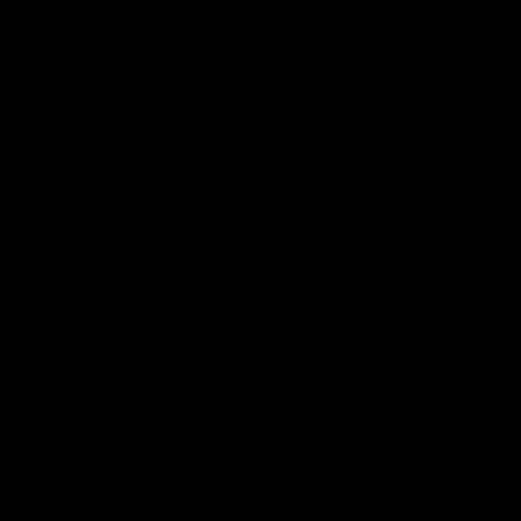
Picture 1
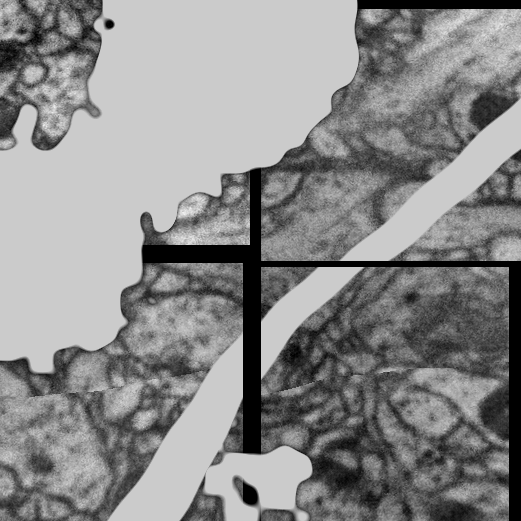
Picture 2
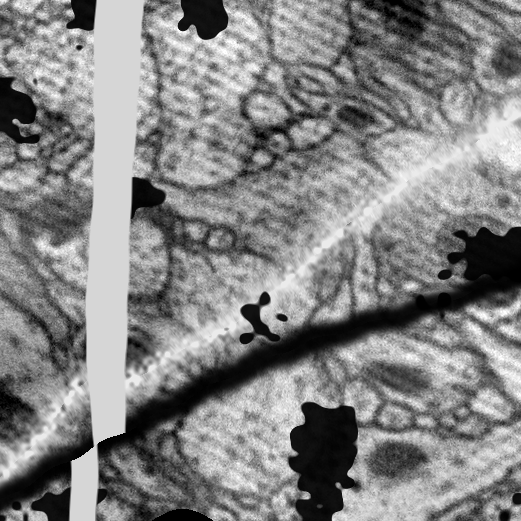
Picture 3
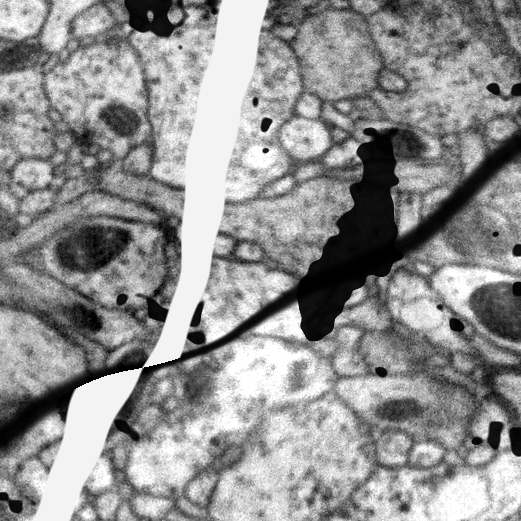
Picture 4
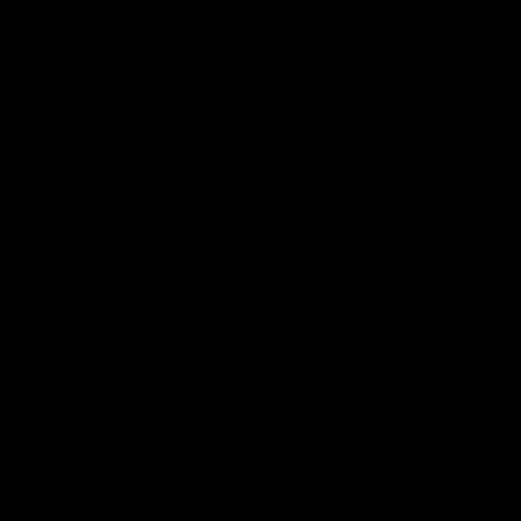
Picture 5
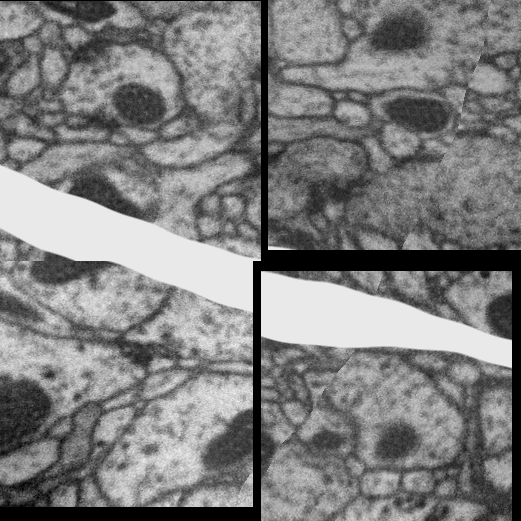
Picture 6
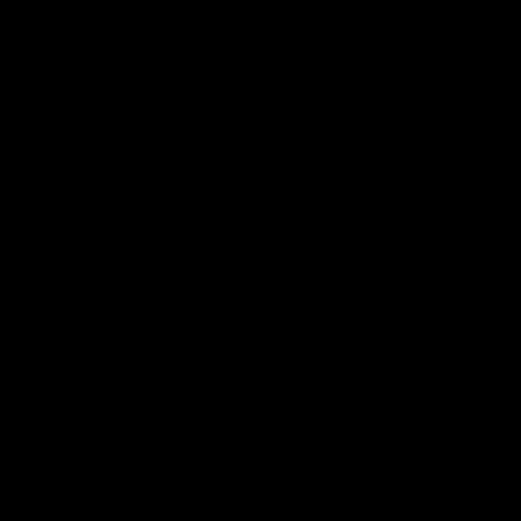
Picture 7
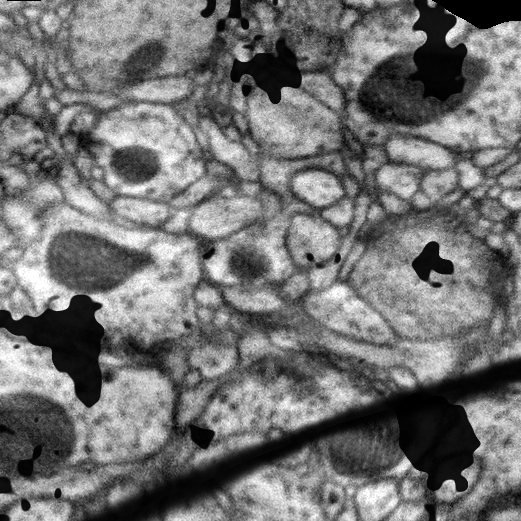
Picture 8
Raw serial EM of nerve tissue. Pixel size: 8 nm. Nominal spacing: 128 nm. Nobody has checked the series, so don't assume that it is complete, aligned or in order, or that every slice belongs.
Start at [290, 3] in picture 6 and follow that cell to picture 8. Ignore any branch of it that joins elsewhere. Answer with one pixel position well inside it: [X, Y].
[287, 123]

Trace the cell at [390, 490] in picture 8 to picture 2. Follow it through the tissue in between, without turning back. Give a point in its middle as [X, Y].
[391, 520]

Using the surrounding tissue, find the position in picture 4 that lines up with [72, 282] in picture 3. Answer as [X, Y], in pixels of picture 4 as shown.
[108, 303]

